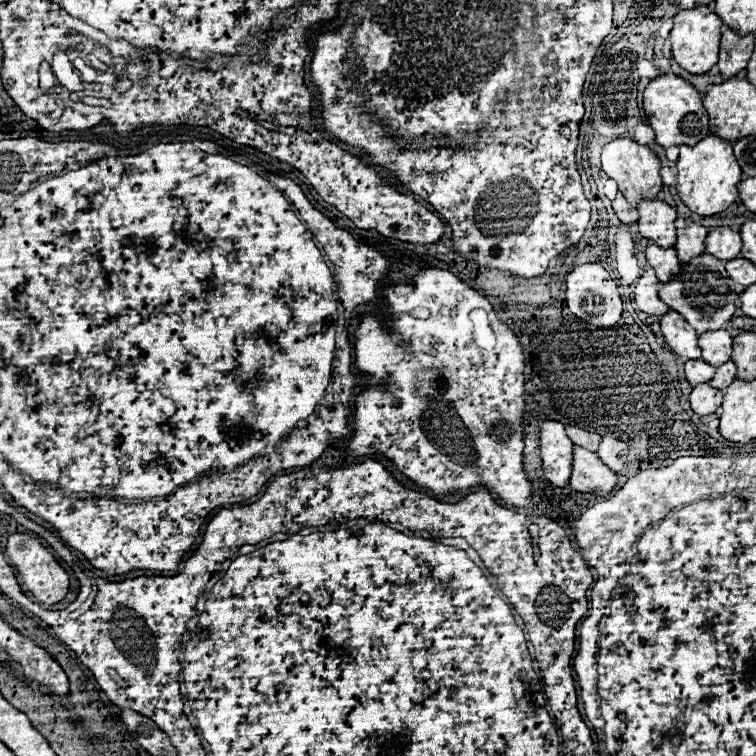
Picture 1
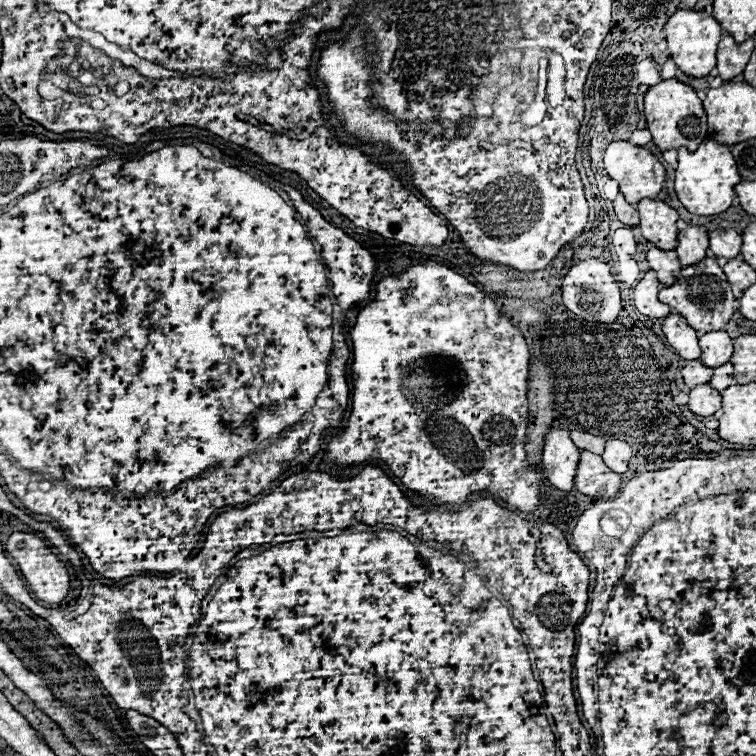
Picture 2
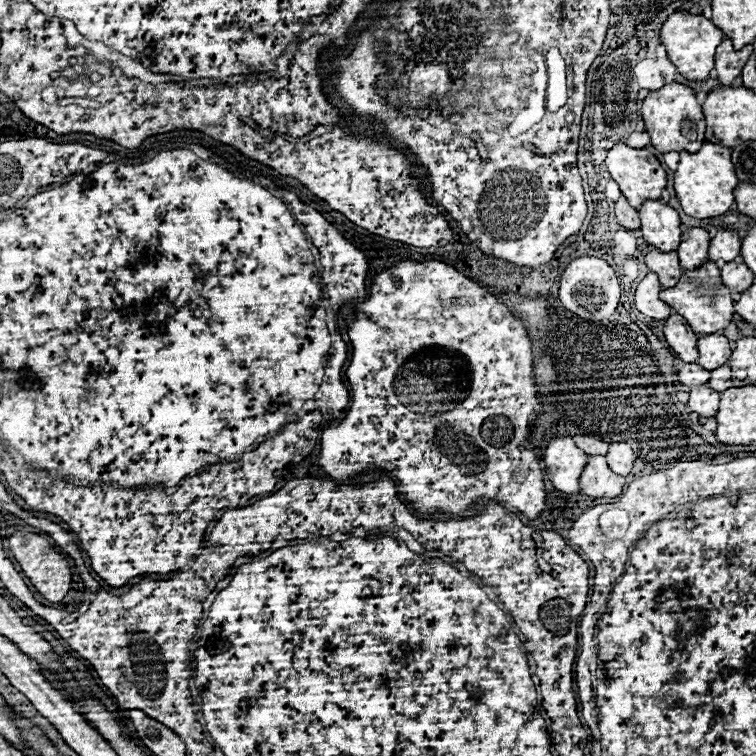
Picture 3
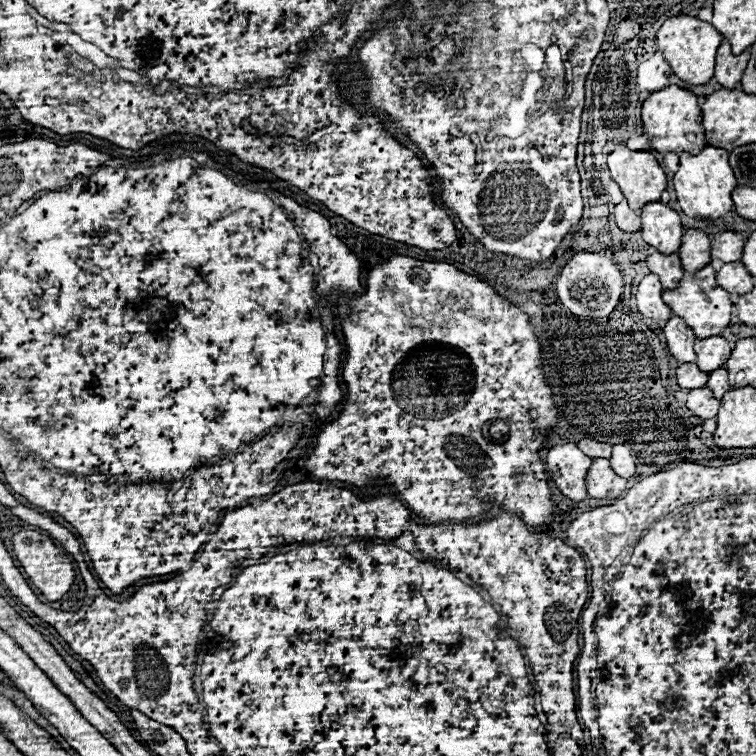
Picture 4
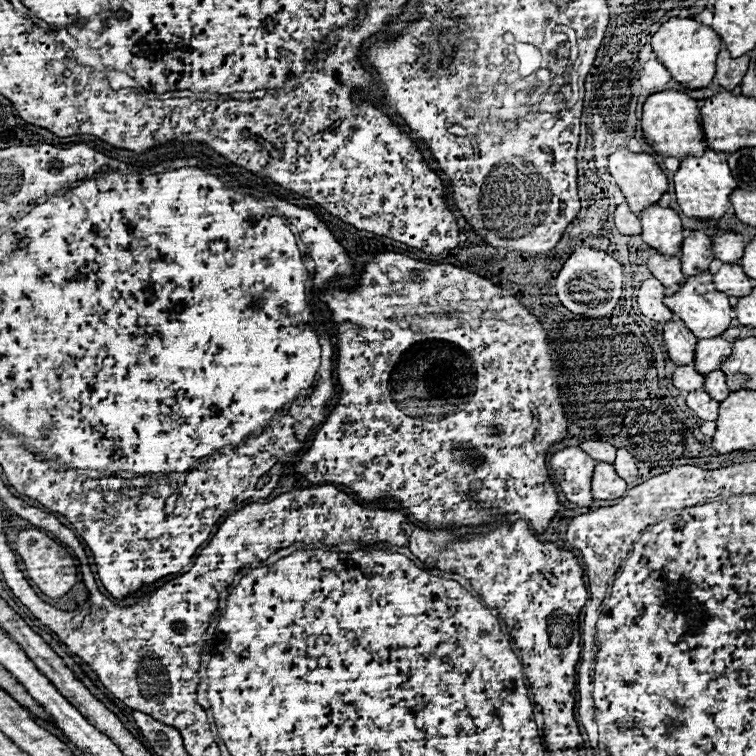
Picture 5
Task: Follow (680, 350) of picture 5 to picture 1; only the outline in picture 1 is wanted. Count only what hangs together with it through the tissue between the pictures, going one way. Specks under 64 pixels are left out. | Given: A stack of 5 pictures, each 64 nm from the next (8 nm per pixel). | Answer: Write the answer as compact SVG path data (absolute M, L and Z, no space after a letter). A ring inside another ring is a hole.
M670 310L668 314L662 316L660 320L660 328L662 334L668 342L668 346L682 358L700 358L700 348L698 348L698 334L694 332L694 328L674 310Z

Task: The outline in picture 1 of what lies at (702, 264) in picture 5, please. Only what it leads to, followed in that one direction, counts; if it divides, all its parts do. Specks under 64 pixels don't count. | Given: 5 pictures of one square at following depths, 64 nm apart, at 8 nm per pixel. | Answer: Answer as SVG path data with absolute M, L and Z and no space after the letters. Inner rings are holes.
M688 224L686 228L676 230L676 252L680 262L688 262L690 258L696 258L704 252L704 240L706 240L708 228L700 224Z

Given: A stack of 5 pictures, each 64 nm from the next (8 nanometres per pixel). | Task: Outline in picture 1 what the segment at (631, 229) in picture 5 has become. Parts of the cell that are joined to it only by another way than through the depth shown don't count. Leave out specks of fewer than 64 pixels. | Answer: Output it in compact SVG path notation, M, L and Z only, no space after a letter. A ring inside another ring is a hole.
M624 196L622 198L614 198L612 200L612 208L614 208L614 212L618 214L618 218L624 222L624 224L634 224L634 222L638 222L638 212L636 212L636 208L634 206L630 206L626 200L624 200Z

